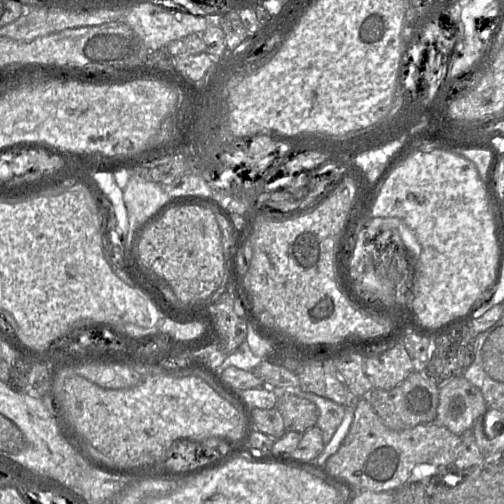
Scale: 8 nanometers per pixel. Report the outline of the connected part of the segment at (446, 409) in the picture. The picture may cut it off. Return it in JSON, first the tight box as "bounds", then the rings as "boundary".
{"bounds":[435,377,488,435],"boundary":[[[464,377],[439,381],[438,392],[435,422],[457,435],[470,432],[476,420],[488,411],[480,389]]]}

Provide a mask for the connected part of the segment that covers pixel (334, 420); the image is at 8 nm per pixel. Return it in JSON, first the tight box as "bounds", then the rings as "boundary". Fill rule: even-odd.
{"bounds":[274,387,345,445],"boundary":[[[300,387],[274,389],[279,394],[293,394],[304,398],[316,405],[319,411],[319,418],[316,426],[321,430],[324,445],[328,444],[334,433],[342,422],[345,415],[345,406],[337,404],[329,399],[313,393],[304,392]]]}

